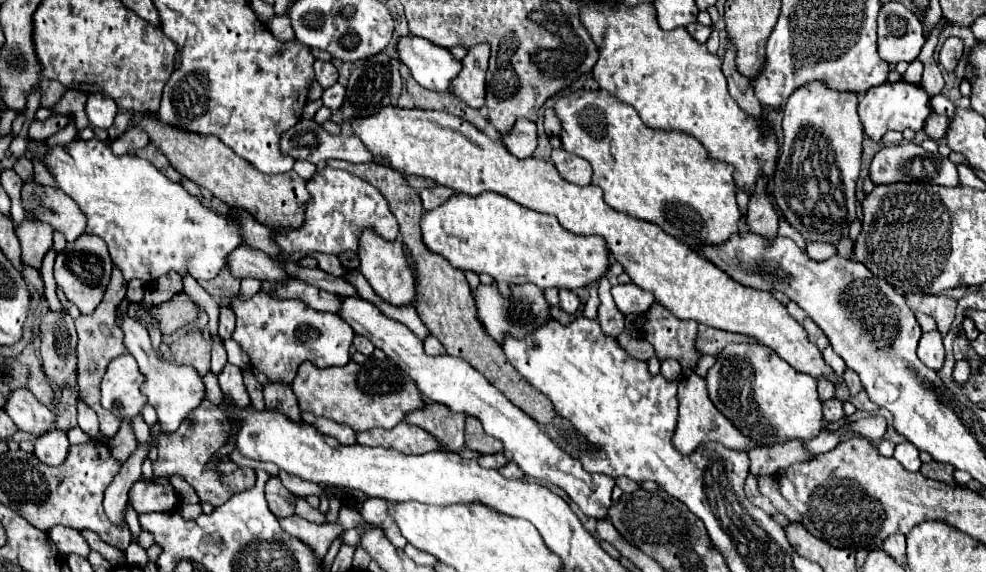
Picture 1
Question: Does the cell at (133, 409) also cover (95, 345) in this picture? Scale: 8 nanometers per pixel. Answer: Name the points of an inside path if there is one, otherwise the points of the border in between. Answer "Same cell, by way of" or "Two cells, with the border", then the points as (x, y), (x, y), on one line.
Two cells, with the border (121, 418), (102, 407), (101, 382), (108, 365), (127, 352)

